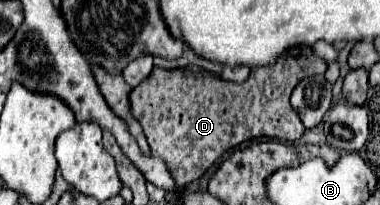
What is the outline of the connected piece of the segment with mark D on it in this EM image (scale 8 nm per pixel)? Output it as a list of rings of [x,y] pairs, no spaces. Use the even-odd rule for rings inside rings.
[[[303,45],[289,47],[271,65],[251,69],[251,75],[243,83],[225,81],[223,77],[213,75],[199,67],[183,67],[183,69],[153,67],[151,75],[131,91],[129,103],[131,103],[133,117],[141,123],[147,135],[153,157],[159,157],[167,163],[167,169],[171,171],[171,177],[175,179],[177,187],[183,189],[191,181],[199,179],[225,151],[237,147],[245,139],[277,137],[285,141],[297,141],[303,135],[305,127],[289,103],[291,91],[303,77],[311,77],[315,75],[315,71],[325,71],[325,69],[327,63],[319,59],[311,51],[311,47],[303,47]]]

